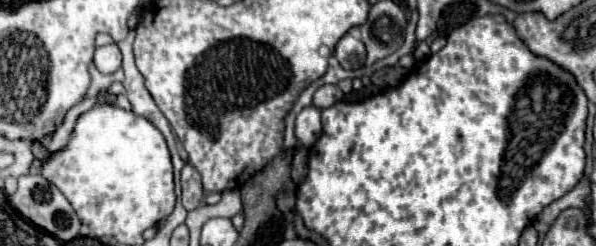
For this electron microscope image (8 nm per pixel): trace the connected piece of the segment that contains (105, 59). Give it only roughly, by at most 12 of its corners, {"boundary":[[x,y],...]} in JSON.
{"boundary":[[116,44],[100,46],[94,64],[102,74],[114,74],[122,66]]}

